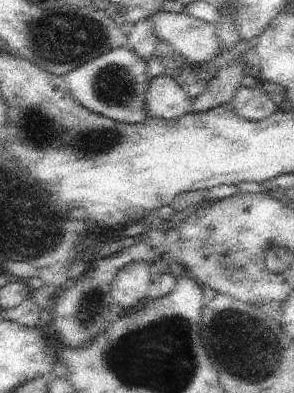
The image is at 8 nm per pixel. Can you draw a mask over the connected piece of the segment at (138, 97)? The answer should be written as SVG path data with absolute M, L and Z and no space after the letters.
M117 47L81 65L65 76L73 99L92 112L121 123L141 123L147 119L147 89L151 85L148 61L132 49Z

